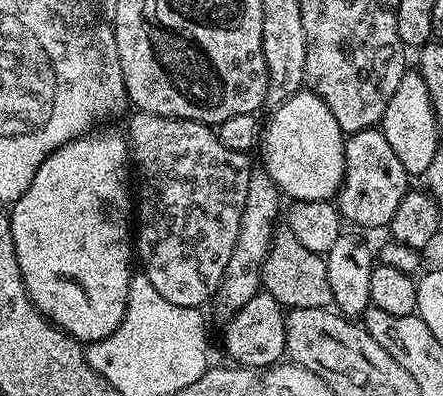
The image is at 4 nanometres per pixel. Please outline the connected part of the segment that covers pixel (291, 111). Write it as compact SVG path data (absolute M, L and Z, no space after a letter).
M304 89L286 99L270 114L271 116L262 124L257 148L257 155L263 158L262 170L267 172L267 176L279 186L280 192L286 198L288 195L288 200L297 203L301 201L325 203L334 200L339 194L339 187L343 183L345 173L345 149L343 148L345 136L341 125L337 125L337 120L333 118L333 113L329 113L329 105L325 105L325 101L321 101L321 97L314 95L311 90Z

